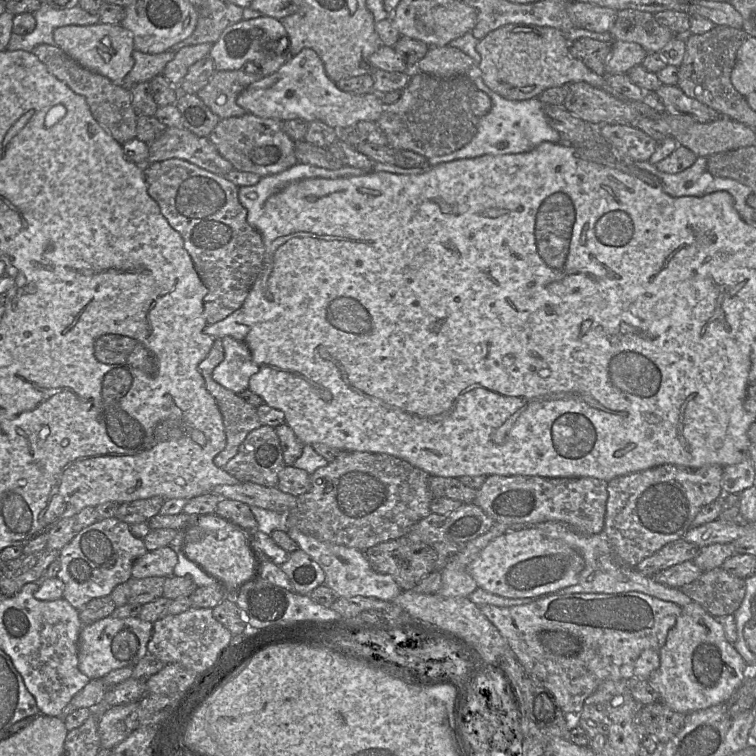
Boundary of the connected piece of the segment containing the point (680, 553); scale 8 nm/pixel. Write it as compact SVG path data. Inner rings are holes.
M680 538L668 543L653 555L642 560L636 569L643 575L653 577L658 572L685 561L693 560L700 548Z

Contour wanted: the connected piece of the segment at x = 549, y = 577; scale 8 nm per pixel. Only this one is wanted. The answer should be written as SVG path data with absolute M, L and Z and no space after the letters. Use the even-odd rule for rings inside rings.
M529 527L493 539L468 565L467 572L477 586L505 598L538 599L555 594L579 582L585 560L564 542L548 537L537 527Z

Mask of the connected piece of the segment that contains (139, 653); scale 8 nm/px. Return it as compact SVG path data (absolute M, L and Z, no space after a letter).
M108 616L82 627L78 643L78 667L90 679L102 679L110 671L134 667L148 653L153 623L137 617Z

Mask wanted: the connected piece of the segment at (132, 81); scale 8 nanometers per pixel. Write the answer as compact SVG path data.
M134 50L134 66L124 79L124 86L132 88L141 82L150 82L163 75L166 65L174 58L174 53L165 51L159 54L147 54Z

